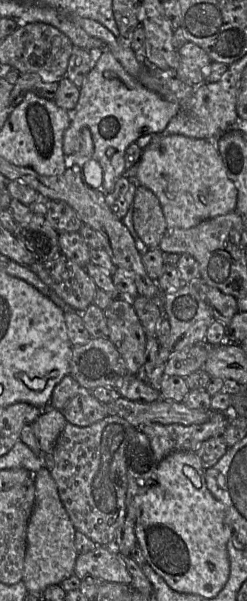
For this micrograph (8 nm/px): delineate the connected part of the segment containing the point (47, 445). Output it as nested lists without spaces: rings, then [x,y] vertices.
[[[51,407],[45,408],[31,424],[41,452],[51,452],[66,424],[61,411]]]

